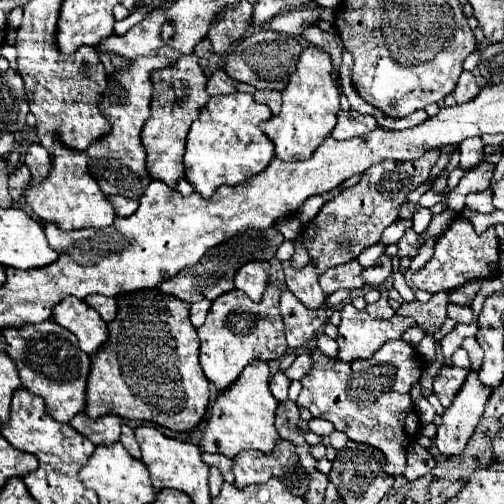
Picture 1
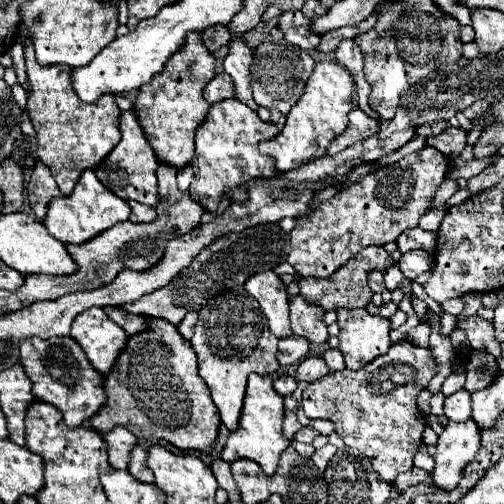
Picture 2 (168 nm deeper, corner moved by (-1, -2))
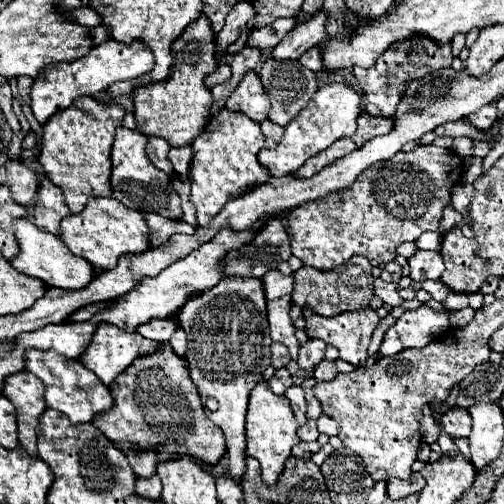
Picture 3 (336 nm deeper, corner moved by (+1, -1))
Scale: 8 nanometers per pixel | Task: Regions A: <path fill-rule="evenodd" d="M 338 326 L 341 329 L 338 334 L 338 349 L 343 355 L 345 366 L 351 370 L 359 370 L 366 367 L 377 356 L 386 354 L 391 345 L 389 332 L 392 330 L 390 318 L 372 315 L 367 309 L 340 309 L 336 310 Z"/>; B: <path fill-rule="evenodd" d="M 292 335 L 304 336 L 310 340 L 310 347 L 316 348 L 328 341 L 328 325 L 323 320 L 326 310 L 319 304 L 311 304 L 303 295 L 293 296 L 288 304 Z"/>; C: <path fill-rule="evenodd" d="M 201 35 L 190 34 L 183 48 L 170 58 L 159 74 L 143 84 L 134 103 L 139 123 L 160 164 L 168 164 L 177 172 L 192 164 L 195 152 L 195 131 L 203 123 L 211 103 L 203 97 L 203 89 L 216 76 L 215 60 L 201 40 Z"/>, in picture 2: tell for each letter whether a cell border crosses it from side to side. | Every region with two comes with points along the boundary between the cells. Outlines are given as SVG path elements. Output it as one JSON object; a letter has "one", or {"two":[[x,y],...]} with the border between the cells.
{"A":"one","B":"one","C":"one"}

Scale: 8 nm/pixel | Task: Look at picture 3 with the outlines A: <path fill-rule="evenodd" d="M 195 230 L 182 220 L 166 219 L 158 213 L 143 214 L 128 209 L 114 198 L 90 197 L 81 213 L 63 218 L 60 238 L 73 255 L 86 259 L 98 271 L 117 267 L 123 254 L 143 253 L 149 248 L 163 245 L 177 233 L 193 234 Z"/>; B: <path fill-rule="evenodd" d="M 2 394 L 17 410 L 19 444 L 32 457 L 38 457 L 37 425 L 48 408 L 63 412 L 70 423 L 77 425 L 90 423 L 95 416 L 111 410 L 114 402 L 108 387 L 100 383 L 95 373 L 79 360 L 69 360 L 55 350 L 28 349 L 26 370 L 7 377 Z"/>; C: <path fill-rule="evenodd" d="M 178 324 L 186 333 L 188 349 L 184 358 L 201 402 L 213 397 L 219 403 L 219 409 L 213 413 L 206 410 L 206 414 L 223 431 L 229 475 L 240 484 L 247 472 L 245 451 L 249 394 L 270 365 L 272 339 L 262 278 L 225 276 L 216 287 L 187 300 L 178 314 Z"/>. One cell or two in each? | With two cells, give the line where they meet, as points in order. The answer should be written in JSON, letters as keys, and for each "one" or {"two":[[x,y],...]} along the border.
{"A":{"two":[[144,214],[146,225],[150,229],[149,244],[151,247]]},"B":{"two":[[26,370],[32,372],[43,383],[45,388],[44,401],[47,408]]},"C":"one"}

